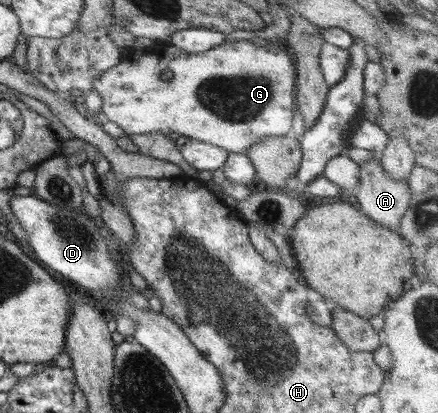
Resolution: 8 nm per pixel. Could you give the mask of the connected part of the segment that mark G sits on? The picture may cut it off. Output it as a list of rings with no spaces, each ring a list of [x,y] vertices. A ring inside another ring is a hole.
[[[225,40],[220,46],[200,54],[186,52],[177,46],[166,46],[162,54],[134,56],[127,51],[112,68],[105,70],[93,80],[91,90],[97,90],[102,98],[103,121],[117,124],[126,134],[162,133],[184,136],[226,150],[229,154],[245,154],[252,144],[270,136],[289,136],[293,124],[295,102],[295,59],[287,47],[269,44],[258,47],[250,40],[231,42]],[[171,70],[173,78],[162,80],[162,72]]]

